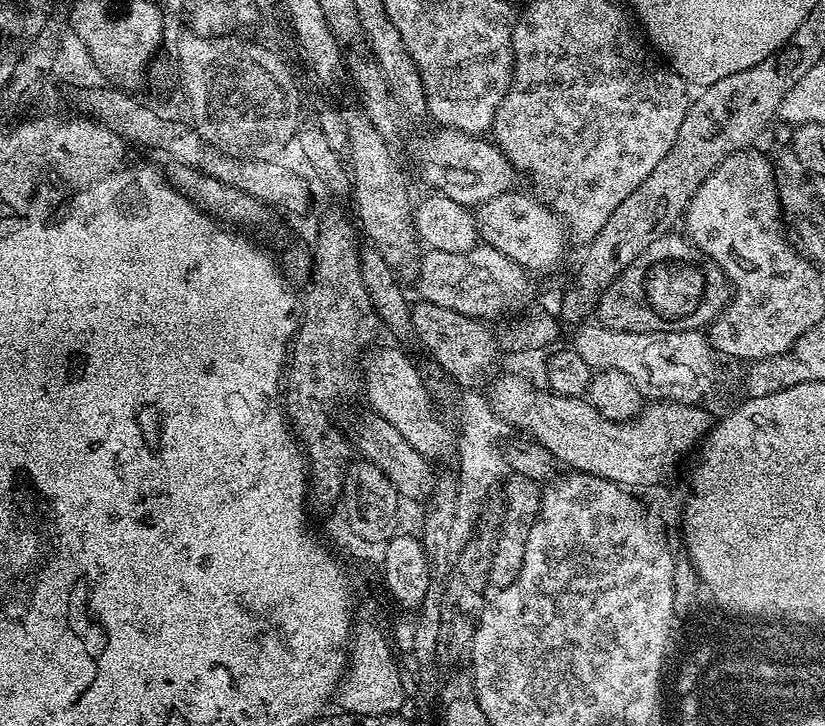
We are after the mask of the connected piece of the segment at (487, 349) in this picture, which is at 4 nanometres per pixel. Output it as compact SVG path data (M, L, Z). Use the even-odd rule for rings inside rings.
M422 301L410 308L412 328L420 344L436 359L436 364L448 376L457 380L461 389L479 389L489 383L496 368L496 340L483 319L446 310L433 302ZM493 371L493 372L492 372ZM492 372L492 373L491 373ZM489 375L489 376L488 376Z

